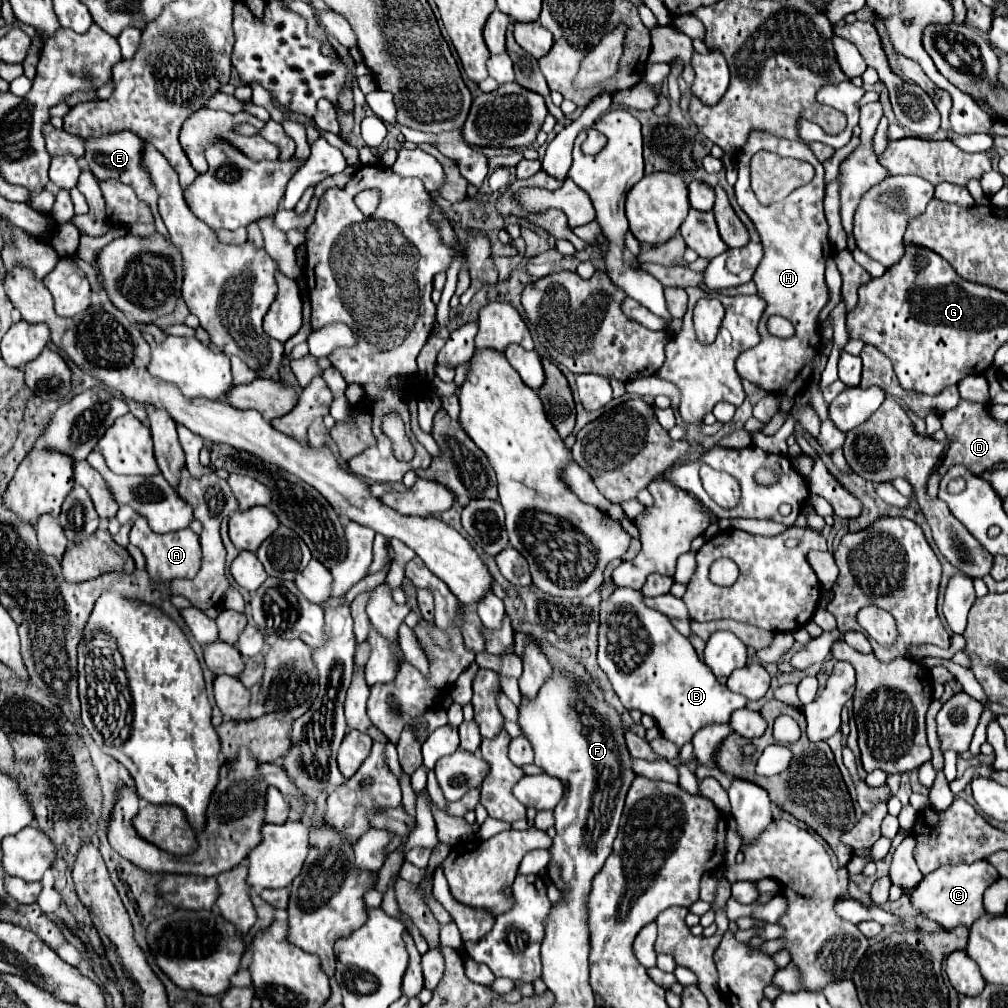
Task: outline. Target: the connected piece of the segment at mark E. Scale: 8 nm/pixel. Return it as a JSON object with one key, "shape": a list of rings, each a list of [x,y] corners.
{"shape":[[[122,131],[122,133],[112,133],[112,135],[104,135],[100,139],[86,139],[86,163],[90,167],[90,171],[100,179],[118,179],[130,187],[134,187],[136,195],[146,201],[150,205],[152,211],[158,209],[158,191],[154,189],[150,175],[146,169],[142,169],[142,153],[146,149],[146,143],[130,133],[130,131]]]}

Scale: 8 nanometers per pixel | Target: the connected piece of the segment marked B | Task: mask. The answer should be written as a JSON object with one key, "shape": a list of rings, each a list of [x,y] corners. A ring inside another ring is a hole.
{"shape":[[[618,587],[600,603],[598,665],[608,675],[622,705],[652,715],[662,735],[682,747],[708,723],[728,723],[732,711],[746,707],[744,695],[720,685],[704,665],[692,643],[682,637],[670,619],[644,603],[644,595],[630,587]]]}

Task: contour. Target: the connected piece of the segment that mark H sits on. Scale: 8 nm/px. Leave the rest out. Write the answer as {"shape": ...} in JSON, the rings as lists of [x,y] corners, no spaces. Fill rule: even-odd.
{"shape":[[[750,133],[748,143],[740,149],[736,161],[738,161],[738,181],[734,185],[736,199],[738,199],[738,205],[746,211],[746,215],[754,221],[754,225],[760,233],[762,245],[764,245],[764,259],[754,273],[754,283],[758,287],[758,297],[762,297],[766,301],[766,309],[764,309],[760,325],[758,325],[762,339],[756,347],[740,353],[740,357],[736,361],[736,369],[742,379],[748,379],[756,387],[760,387],[768,393],[778,393],[778,395],[794,399],[796,395],[800,395],[806,389],[806,385],[810,381],[808,377],[804,379],[800,375],[804,371],[808,371],[814,353],[818,353],[818,349],[820,349],[822,335],[820,335],[818,315],[830,299],[830,291],[824,281],[826,259],[820,255],[820,235],[828,235],[828,223],[826,223],[824,207],[822,207],[824,169],[806,145],[788,141],[788,139],[780,139],[770,133],[768,135],[766,133]],[[762,149],[778,153],[780,157],[794,157],[794,159],[812,163],[816,169],[814,179],[808,185],[790,193],[780,203],[760,205],[760,201],[756,199],[756,195],[750,187],[750,159],[754,153],[758,153]],[[772,315],[786,317],[794,325],[796,333],[788,339],[770,335],[766,331],[766,321]]]}

